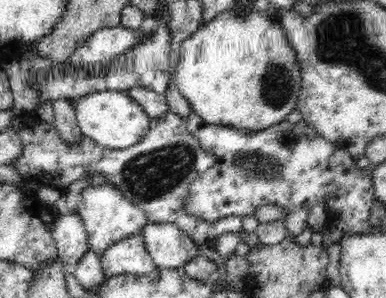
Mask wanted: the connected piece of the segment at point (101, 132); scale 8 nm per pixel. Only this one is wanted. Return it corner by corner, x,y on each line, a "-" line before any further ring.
105,90
80,97
75,106
78,127
82,135
91,138
97,145
109,149
131,147
149,132
151,118
140,104
134,102
128,92

